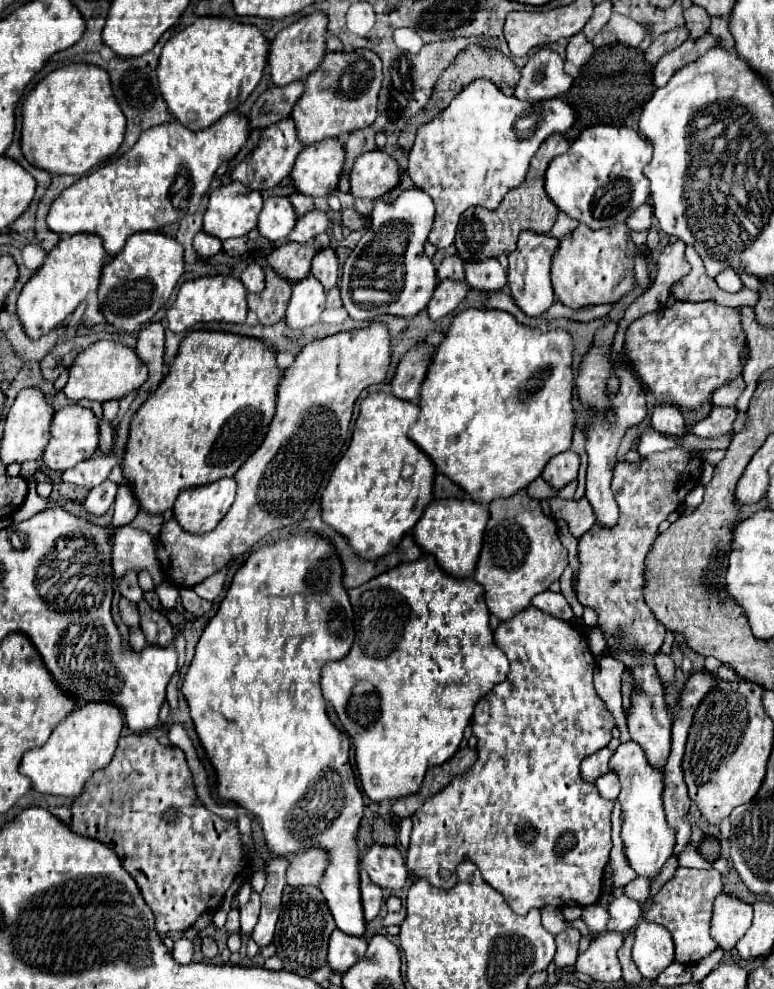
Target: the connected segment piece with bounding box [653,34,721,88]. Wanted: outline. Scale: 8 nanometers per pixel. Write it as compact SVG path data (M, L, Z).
M705 34L705 36L699 38L699 40L691 40L691 38L689 38L685 44L681 44L679 48L671 50L669 54L665 54L665 56L661 58L661 62L659 62L659 64L655 66L655 70L653 70L653 84L655 84L657 88L665 86L665 84L669 82L669 78L671 78L677 70L681 70L681 68L687 66L689 62L697 60L699 56L703 56L703 52L707 52L707 50L713 48L713 46L721 46L721 44L719 44L719 40L713 38L711 34Z

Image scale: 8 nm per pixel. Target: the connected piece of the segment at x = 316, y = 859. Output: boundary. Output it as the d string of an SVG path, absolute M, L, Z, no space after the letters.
M319 848L301 850L299 854L295 854L289 860L287 884L293 888L307 886L307 884L317 886L325 872L325 862L327 862L327 854L323 850L319 850Z

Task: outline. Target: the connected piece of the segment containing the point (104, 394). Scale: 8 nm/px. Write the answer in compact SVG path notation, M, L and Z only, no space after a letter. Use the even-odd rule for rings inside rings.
M99 340L85 348L75 362L69 368L69 380L63 388L65 396L73 402L77 400L95 400L95 402L107 402L107 400L119 400L127 396L129 392L143 386L147 380L147 364L141 362L141 358L135 354L133 348L123 344L113 344L113 340Z

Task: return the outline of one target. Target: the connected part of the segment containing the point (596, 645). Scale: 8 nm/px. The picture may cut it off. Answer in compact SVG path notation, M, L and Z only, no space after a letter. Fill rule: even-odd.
M599 628L589 630L589 632L587 632L587 638L589 638L589 648L591 648L591 652L593 652L595 656L603 654L603 650L605 650L605 638L601 636L601 630L599 630Z

